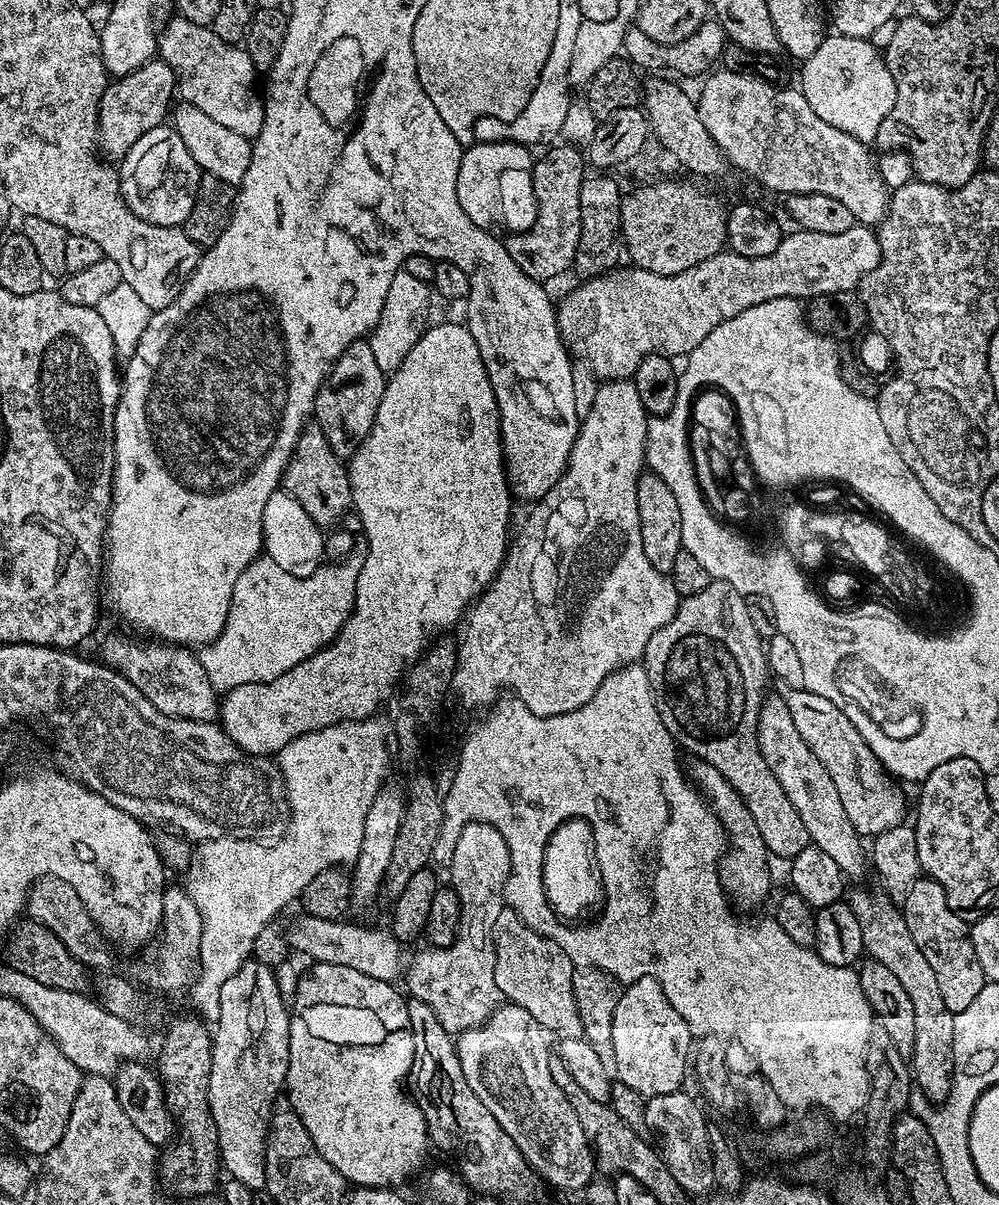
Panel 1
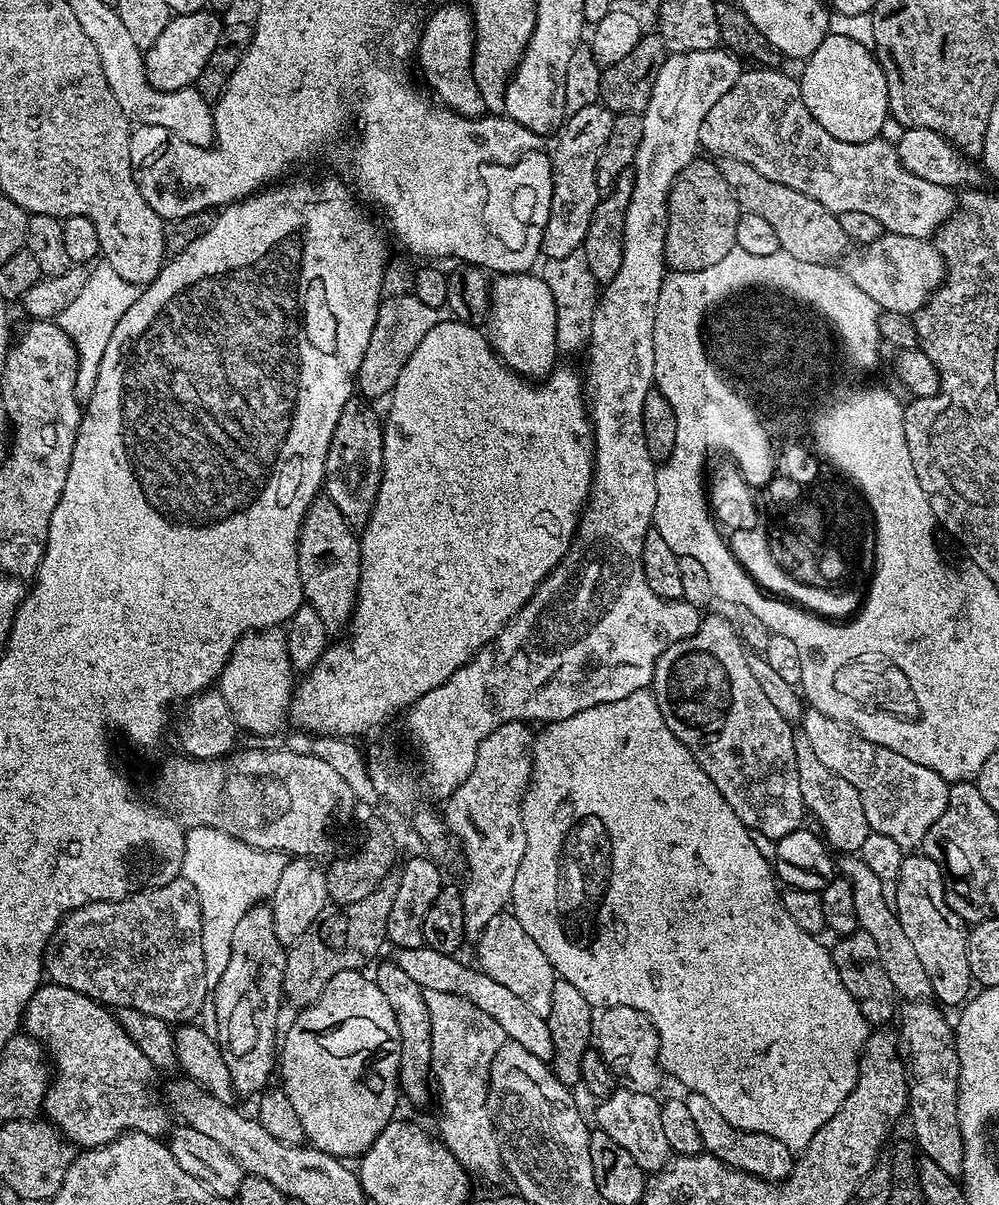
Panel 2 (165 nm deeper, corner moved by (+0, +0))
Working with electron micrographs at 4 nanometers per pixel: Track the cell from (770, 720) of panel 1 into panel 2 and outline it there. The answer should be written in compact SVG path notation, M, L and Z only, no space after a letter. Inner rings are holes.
M844 854L838 860L838 872L843 879L850 882L850 890L854 890L854 914L858 914L859 931L870 934L878 946L878 955L882 957L882 966L890 982L894 982L897 997L904 1002L924 1002L932 996L930 977L927 976L922 962L918 962L918 953L914 951L910 938L902 931L902 922L898 922L890 896L886 893L886 886L866 866L859 855Z

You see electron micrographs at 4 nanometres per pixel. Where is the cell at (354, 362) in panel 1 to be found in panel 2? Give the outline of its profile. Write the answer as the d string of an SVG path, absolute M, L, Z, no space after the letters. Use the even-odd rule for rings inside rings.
M364 398L350 399L342 406L324 467L323 491L353 526L367 524L384 473L384 426L381 413L376 413L371 406Z

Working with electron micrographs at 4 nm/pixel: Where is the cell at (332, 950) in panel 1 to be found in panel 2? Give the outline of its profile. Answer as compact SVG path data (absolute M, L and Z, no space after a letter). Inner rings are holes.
M427 946L401 948L395 955L395 964L400 966L414 982L418 982L420 988L442 990L442 994L454 994L466 998L471 1004L478 1006L486 1014L490 1014L490 1018L494 1018L494 1022L502 1026L505 1037L518 1042L518 1046L523 1046L525 1050L530 1050L534 1058L548 1062L556 1055L547 1019L534 1014L534 1010L530 1010L530 1006L526 1006L526 1002L522 1002L518 994L506 990L506 986L501 986L499 982L494 982L494 978L487 976L479 967L467 968L466 965L456 961L455 955L447 956Z

